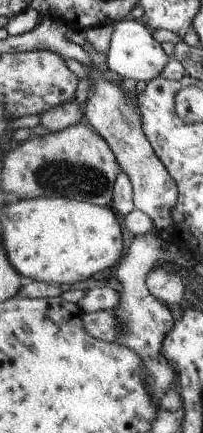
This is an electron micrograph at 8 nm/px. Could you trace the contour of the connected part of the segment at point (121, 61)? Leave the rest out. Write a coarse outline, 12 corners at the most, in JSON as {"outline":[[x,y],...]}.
{"outline":[[140,19],[115,23],[111,71],[150,82],[169,56]]}

